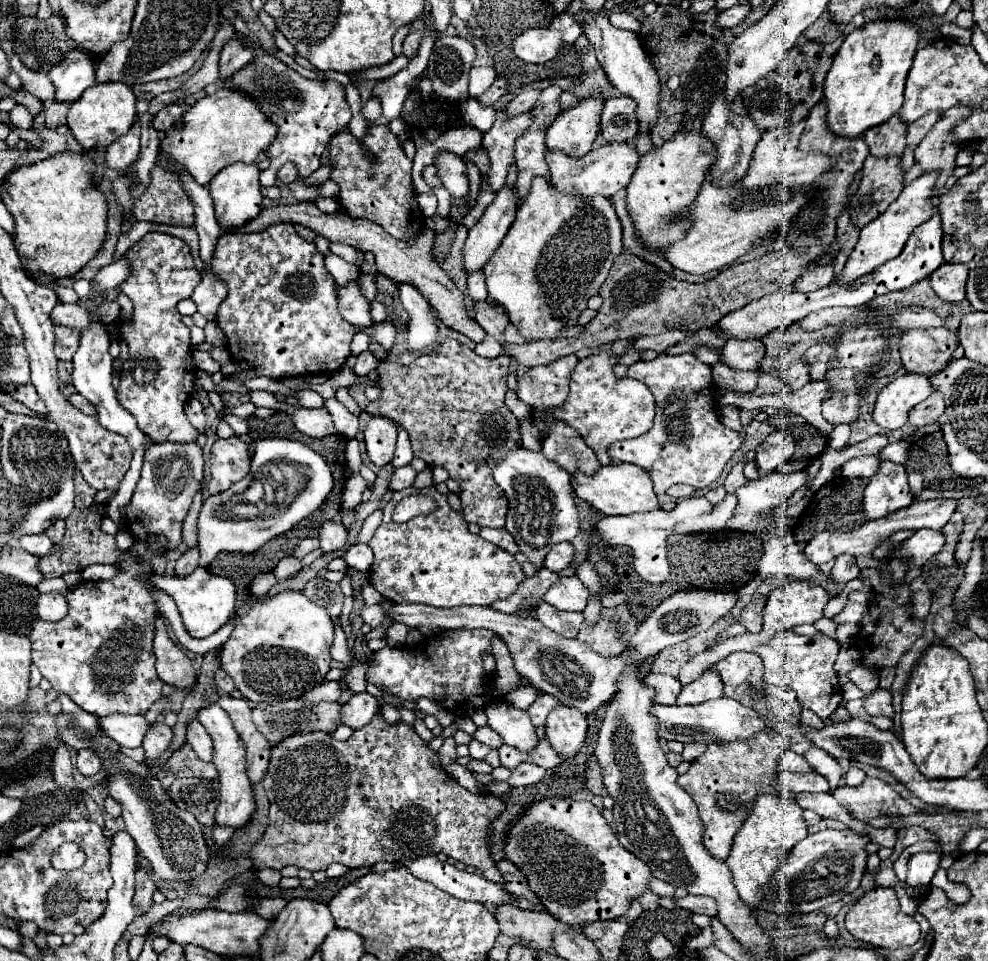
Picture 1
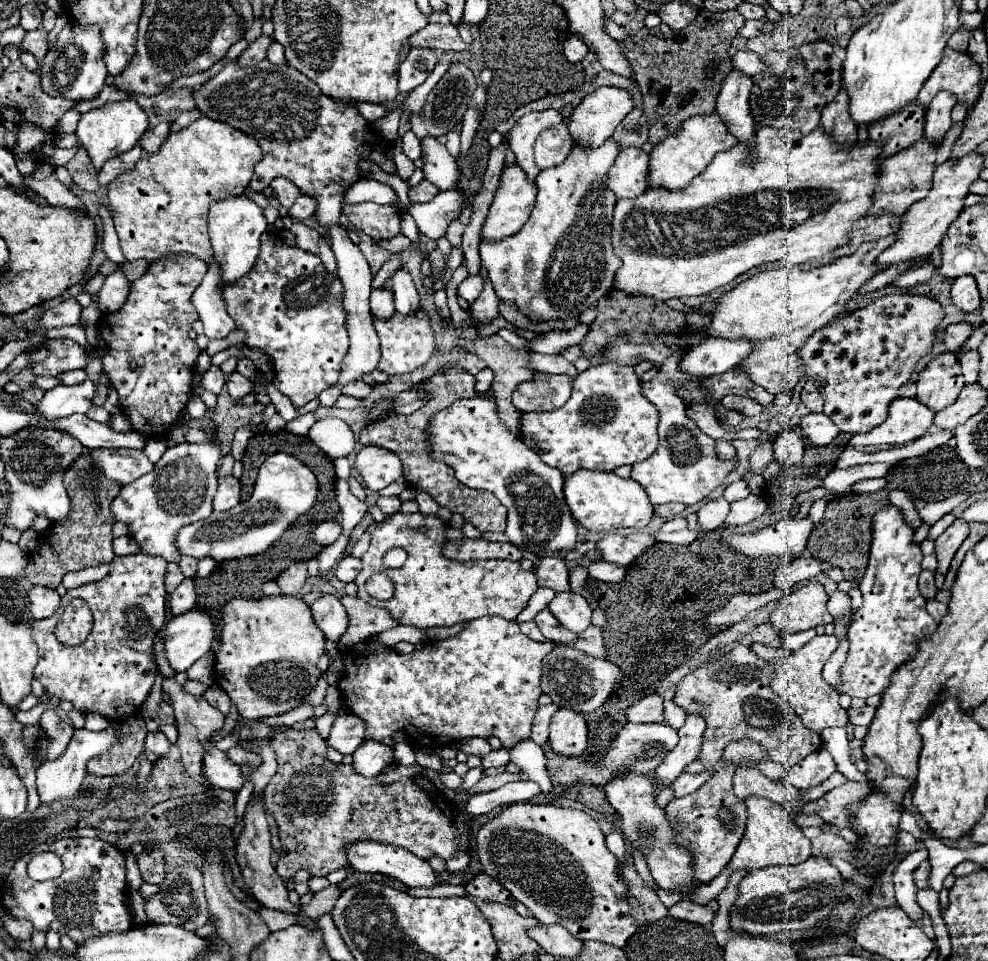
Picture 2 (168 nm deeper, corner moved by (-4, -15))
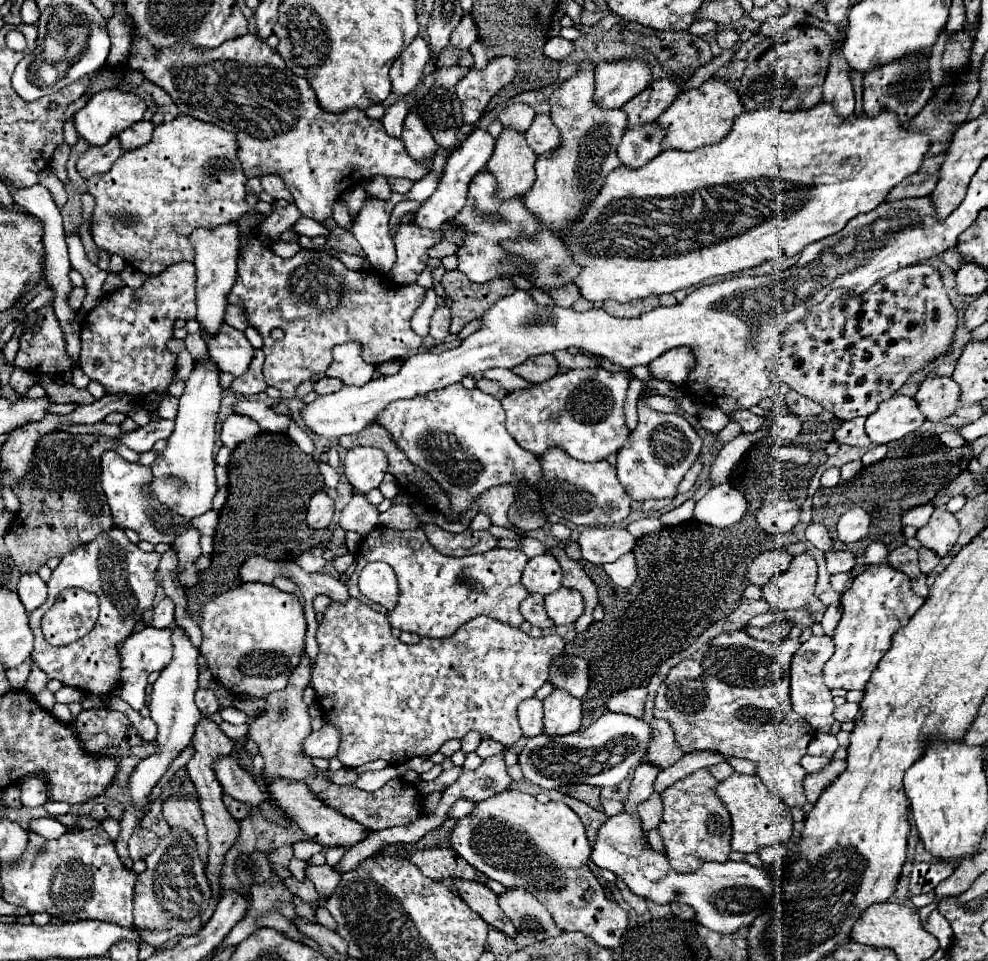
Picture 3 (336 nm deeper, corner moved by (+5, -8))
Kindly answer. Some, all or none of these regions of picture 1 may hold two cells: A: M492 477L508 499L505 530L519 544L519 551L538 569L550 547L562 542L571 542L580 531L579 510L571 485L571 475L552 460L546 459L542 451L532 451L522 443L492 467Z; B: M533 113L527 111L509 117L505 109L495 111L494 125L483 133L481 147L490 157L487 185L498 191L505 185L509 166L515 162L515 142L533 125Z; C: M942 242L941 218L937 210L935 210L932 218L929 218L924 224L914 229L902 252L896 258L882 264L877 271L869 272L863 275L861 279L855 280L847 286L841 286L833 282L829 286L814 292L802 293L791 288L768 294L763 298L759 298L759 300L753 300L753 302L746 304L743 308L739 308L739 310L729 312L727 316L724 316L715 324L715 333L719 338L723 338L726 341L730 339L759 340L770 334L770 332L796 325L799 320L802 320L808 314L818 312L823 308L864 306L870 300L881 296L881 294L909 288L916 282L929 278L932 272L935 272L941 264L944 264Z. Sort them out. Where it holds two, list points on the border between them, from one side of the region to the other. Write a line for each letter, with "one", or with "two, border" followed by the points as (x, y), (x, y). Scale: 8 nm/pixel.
A: one
B: one
C: one

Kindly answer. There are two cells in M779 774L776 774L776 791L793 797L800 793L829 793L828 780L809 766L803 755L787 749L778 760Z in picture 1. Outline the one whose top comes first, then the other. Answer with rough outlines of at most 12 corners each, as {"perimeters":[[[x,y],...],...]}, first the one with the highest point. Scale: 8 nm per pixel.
{"perimeters":[[[787,749],[778,760],[779,771],[811,772],[803,755]],[[779,771],[776,791],[829,793],[828,780],[814,771]]]}

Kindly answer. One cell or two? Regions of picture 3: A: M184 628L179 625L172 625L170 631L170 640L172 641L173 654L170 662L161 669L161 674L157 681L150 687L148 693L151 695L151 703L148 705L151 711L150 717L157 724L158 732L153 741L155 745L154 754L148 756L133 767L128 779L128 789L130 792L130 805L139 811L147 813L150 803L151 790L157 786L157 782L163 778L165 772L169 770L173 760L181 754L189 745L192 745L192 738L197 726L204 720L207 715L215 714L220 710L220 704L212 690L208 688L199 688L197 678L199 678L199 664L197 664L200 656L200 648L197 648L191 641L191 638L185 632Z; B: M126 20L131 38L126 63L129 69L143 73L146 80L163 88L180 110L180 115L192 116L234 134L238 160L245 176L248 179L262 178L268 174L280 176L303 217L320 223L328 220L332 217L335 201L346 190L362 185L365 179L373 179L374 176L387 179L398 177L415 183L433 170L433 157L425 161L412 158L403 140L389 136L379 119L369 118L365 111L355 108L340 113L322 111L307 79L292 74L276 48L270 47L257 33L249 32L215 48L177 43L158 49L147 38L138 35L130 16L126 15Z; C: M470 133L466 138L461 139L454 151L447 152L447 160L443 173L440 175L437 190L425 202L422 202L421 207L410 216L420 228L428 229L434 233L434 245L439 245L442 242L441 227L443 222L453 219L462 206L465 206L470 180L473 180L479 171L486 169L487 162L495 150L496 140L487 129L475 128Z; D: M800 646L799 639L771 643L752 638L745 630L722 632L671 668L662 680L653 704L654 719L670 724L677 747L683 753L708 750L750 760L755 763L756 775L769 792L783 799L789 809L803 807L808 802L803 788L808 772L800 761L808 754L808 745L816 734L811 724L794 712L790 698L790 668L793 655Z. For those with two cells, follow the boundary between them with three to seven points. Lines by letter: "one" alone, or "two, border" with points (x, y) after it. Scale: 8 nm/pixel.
A: two, border (199, 688), (194, 694), (194, 702), (196, 707), (206, 716)
B: one
C: one
D: one

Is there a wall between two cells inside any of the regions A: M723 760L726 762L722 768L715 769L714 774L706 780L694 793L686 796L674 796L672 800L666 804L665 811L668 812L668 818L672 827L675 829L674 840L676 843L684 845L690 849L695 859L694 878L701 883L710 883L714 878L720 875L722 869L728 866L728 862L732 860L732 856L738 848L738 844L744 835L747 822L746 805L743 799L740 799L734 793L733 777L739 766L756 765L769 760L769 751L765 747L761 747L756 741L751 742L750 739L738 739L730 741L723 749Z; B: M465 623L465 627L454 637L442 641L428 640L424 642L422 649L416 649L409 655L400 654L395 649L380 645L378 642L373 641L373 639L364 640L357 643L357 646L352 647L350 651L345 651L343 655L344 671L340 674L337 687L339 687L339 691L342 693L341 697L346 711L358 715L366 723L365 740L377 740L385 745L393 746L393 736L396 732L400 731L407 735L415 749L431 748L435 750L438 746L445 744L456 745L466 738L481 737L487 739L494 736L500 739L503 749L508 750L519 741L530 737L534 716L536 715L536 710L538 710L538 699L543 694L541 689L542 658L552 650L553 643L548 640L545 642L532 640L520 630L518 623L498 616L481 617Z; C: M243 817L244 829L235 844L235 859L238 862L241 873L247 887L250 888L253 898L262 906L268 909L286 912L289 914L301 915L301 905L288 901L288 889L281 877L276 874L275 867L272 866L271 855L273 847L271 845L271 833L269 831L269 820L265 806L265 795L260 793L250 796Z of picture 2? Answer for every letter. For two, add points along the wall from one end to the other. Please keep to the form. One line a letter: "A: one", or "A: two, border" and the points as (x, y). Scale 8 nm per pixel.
A: one
B: one
C: one

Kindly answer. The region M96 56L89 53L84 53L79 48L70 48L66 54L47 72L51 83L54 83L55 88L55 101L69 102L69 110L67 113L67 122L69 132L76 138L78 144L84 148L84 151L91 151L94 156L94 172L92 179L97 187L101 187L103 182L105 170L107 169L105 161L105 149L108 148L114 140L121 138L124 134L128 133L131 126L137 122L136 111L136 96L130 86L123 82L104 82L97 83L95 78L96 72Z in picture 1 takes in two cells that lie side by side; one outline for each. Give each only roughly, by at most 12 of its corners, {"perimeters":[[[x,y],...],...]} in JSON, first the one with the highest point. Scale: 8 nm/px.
{"perimeters":[[[70,48],[47,72],[55,101],[74,103],[97,83],[96,56]],[[123,82],[94,84],[69,103],[66,124],[93,153],[101,187],[105,149],[137,122]]]}

